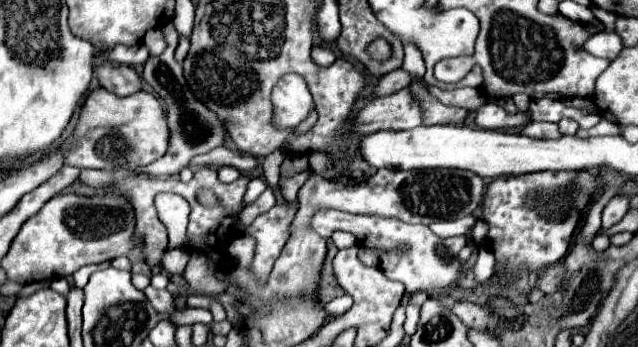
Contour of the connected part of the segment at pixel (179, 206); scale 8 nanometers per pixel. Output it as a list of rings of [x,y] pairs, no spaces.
[[[158,194],[156,210],[168,233],[168,248],[184,248],[190,244],[187,236],[190,206],[178,194]]]

